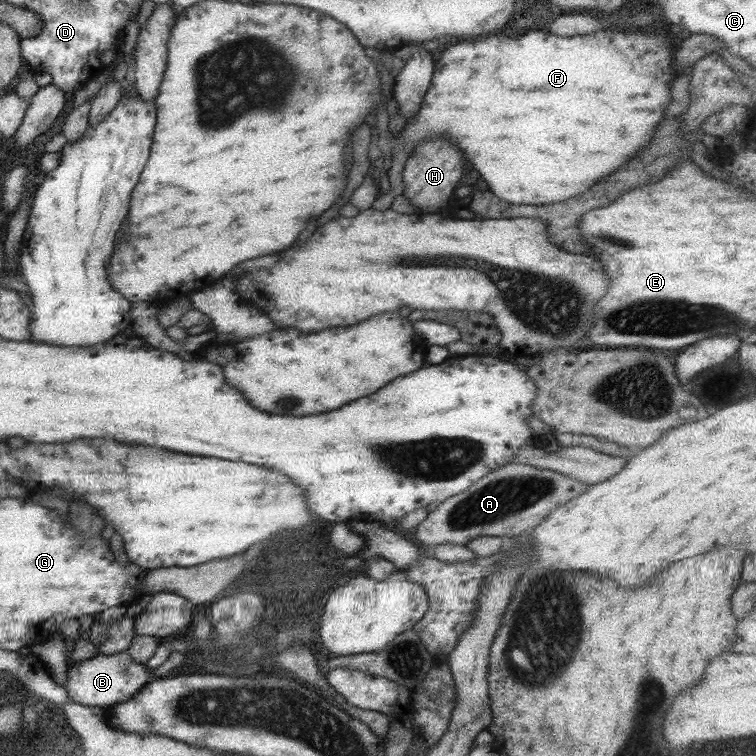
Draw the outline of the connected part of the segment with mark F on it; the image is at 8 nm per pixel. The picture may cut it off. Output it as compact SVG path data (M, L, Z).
M602 29L584 36L557 37L529 32L515 44L505 36L455 44L435 64L425 104L403 128L401 144L411 146L439 134L449 136L491 192L511 204L537 206L573 198L621 168L631 152L639 152L653 138L655 126L671 102L667 82L676 74L673 48L659 33L623 34Z

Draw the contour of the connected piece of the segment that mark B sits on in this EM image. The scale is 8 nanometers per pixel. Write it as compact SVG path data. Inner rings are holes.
M127 651L109 656L97 654L68 667L65 690L67 696L86 707L108 709L119 702L127 701L151 680L150 671L141 663L135 663Z

